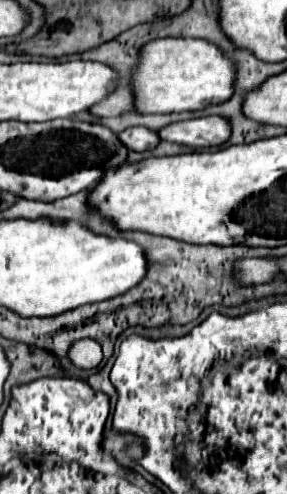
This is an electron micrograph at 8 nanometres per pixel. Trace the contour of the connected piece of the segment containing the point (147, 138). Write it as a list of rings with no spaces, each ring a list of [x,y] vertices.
[[[127,128],[125,132],[121,132],[119,138],[133,152],[153,150],[161,142],[159,134],[153,132],[153,130],[149,130],[149,128]]]

